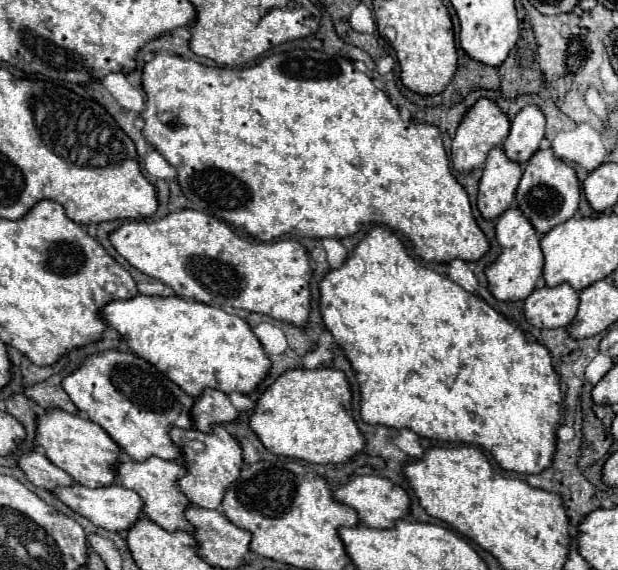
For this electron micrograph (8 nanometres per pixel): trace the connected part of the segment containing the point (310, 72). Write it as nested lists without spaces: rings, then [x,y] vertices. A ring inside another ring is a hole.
[[[291,50],[291,52],[267,56],[263,62],[255,66],[227,70],[217,66],[203,66],[193,60],[185,60],[181,56],[157,54],[143,68],[143,90],[147,94],[147,104],[145,110],[141,112],[141,118],[145,120],[143,134],[155,146],[155,150],[159,150],[165,156],[165,160],[177,170],[179,184],[185,196],[199,210],[209,212],[211,216],[217,216],[219,220],[233,224],[235,228],[243,228],[259,242],[269,242],[281,234],[341,240],[357,234],[365,224],[383,224],[407,234],[415,246],[415,254],[427,262],[443,262],[443,264],[451,260],[475,262],[481,256],[485,256],[491,248],[483,230],[477,226],[473,218],[473,210],[469,206],[465,188],[451,174],[449,160],[441,140],[441,130],[433,128],[431,124],[415,124],[403,120],[399,110],[391,104],[389,96],[383,90],[379,90],[367,74],[359,72],[345,58],[335,58],[319,50]]]

